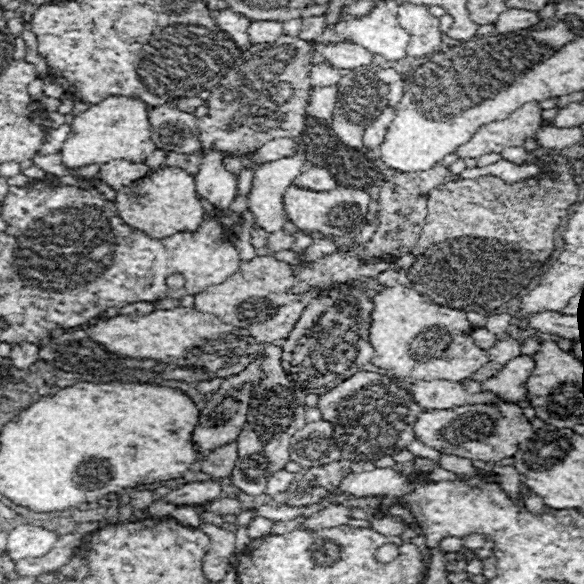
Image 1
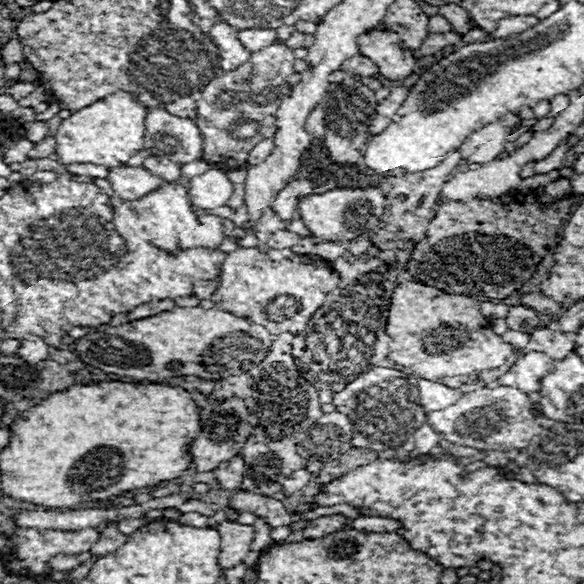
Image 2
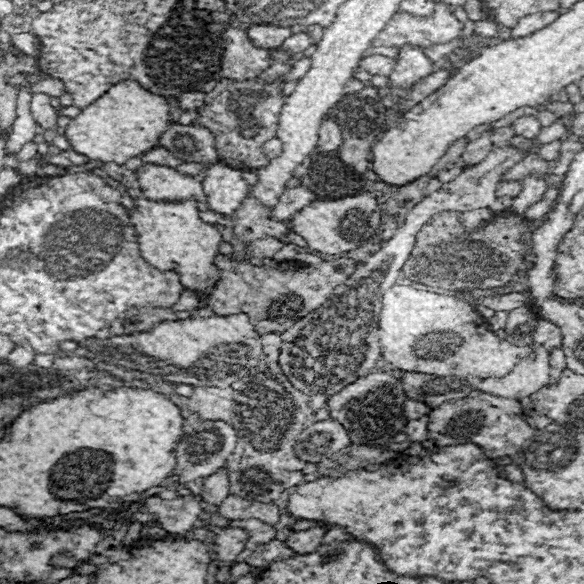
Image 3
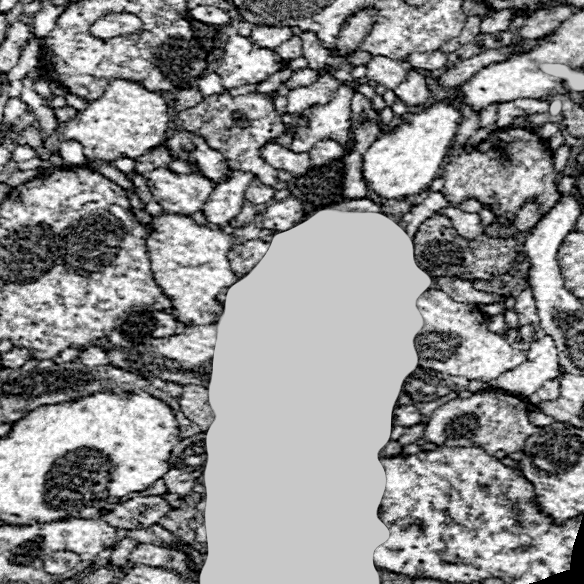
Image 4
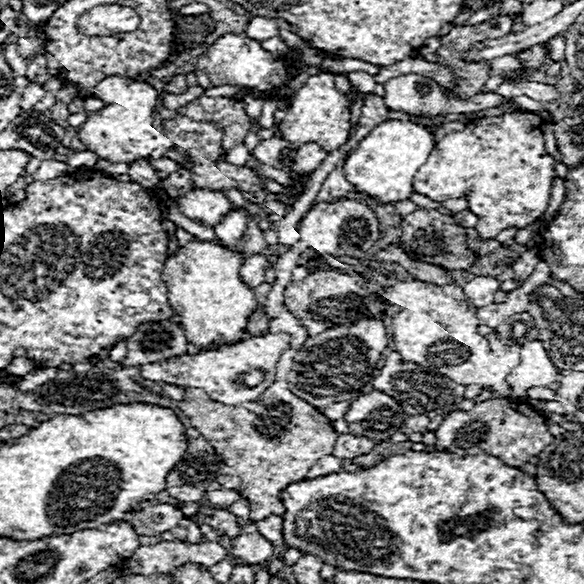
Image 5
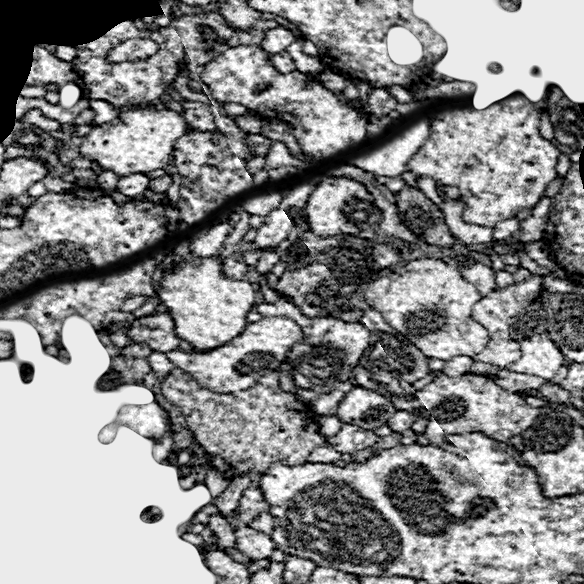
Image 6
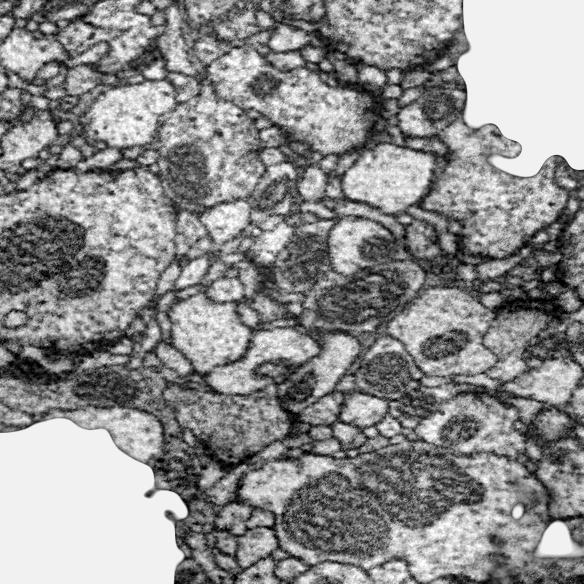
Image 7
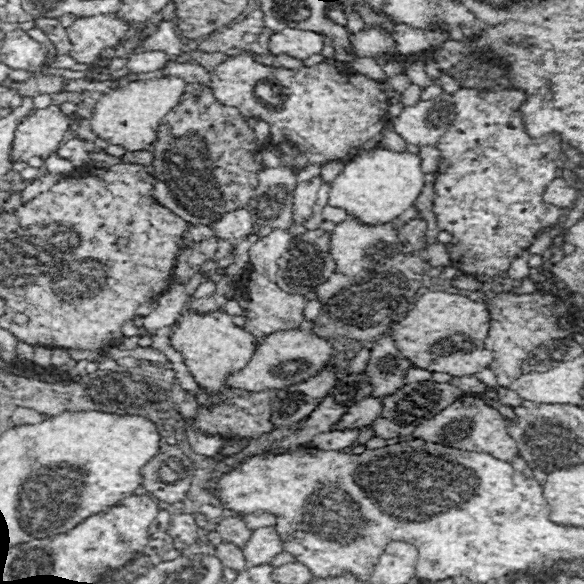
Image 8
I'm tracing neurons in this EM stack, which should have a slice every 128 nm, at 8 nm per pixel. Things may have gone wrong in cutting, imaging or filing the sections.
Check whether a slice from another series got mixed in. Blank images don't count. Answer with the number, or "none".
none

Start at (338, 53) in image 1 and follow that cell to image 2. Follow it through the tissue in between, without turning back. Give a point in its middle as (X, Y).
(362, 65)

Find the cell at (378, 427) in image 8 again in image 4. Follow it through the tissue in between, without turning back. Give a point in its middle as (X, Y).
(407, 416)

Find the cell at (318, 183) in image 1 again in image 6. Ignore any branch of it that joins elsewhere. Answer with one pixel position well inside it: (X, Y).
(276, 227)

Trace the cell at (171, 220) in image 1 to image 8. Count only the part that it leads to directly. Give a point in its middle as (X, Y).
(213, 347)

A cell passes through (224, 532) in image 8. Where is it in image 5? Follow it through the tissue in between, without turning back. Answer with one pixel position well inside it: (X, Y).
(265, 449)

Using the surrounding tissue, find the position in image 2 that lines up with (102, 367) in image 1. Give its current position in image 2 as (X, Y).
(112, 363)

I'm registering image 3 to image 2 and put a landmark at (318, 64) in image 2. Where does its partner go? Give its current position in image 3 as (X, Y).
(328, 60)

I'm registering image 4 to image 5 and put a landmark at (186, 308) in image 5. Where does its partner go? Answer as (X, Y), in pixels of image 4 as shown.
(175, 301)

